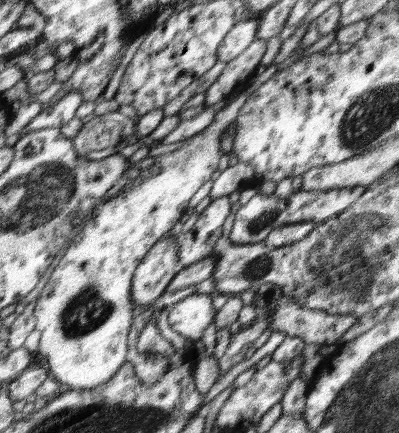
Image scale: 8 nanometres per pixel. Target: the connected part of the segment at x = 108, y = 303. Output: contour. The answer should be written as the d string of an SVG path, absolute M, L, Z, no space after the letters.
M276 64L269 65L266 70L257 77L257 79L249 84L249 87L244 90L236 99L232 102L230 101L226 108L220 110L215 114L214 120L198 134L192 136L192 138L187 139L182 144L176 145L175 147L169 148L167 150L162 150L158 154L156 163L148 169L148 173L142 173L139 178L135 181L128 181L123 190L120 192L116 198L112 198L102 204L100 209L97 210L97 216L90 220L85 228L82 230L82 234L77 234L74 237L74 242L70 244L65 255L63 256L59 266L53 272L49 283L46 285L43 293L39 296L37 302L36 316L38 317L37 329L42 331L42 340L40 345L39 353L48 359L48 366L51 369L51 373L54 378L60 380L66 388L79 389L79 388L103 388L103 384L107 383L108 380L115 378L118 374L120 368L123 364L127 362L127 339L130 337L130 330L134 320L134 303L132 303L132 280L134 279L134 270L140 260L146 256L146 253L154 246L155 242L158 242L163 235L168 233L173 227L177 225L183 216L184 211L189 205L189 200L194 196L197 190L206 182L211 180L213 173L217 170L219 160L223 156L220 151L220 137L222 137L222 132L228 128L230 123L236 120L238 114L241 114L241 107L246 102L247 98L259 87L268 81L277 72Z

